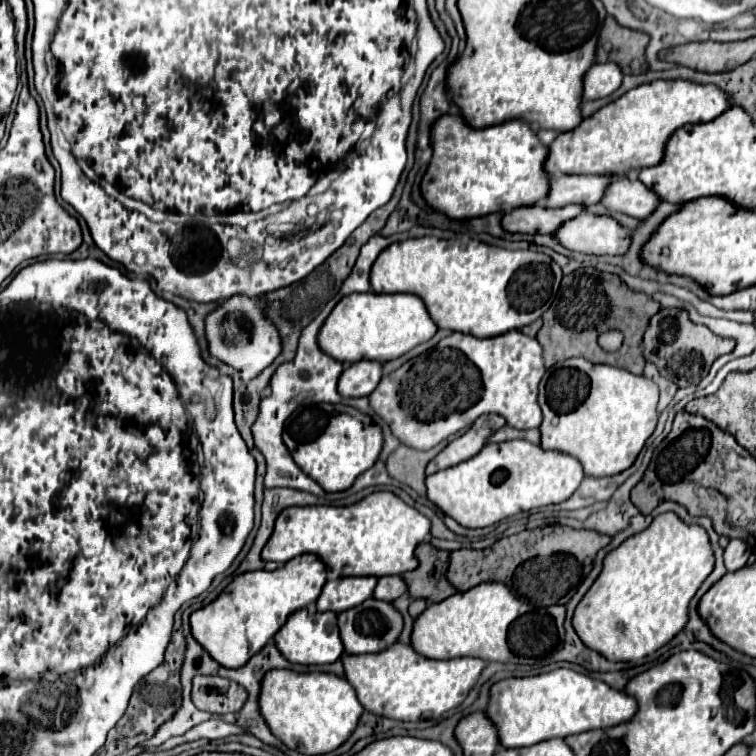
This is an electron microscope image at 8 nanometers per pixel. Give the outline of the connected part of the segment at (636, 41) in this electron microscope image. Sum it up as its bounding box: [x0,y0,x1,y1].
[601,16,649,74]

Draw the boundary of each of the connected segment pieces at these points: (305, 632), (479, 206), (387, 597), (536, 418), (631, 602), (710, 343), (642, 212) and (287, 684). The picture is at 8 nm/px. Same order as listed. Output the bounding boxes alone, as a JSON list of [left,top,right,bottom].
[[275,608,345,664],[421,114,549,220],[373,576,407,602],[369,330,545,450],[573,512,715,660],[643,308,735,388],[601,178,661,218],[261,670,363,754]]

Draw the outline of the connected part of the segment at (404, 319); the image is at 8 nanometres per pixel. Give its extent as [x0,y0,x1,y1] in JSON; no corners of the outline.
[319,294,437,364]

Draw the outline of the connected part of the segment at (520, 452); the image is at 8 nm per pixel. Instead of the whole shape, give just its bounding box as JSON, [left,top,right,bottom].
[427,440,585,528]

